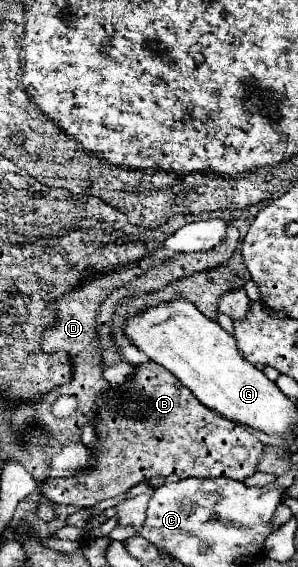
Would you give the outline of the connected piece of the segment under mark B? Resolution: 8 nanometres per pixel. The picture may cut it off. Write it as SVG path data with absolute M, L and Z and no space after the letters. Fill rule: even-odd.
M156 362L136 364L130 378L120 386L110 386L102 392L98 400L98 408L92 418L96 440L88 444L92 450L92 464L68 478L46 478L38 484L38 492L56 504L72 504L78 508L96 506L100 500L114 498L118 494L128 492L132 486L150 480L152 476L166 478L214 478L226 476L244 482L256 472L256 454L262 454L260 442L256 444L256 436L250 434L244 426L208 410L202 402L196 402L194 394L164 366Z

